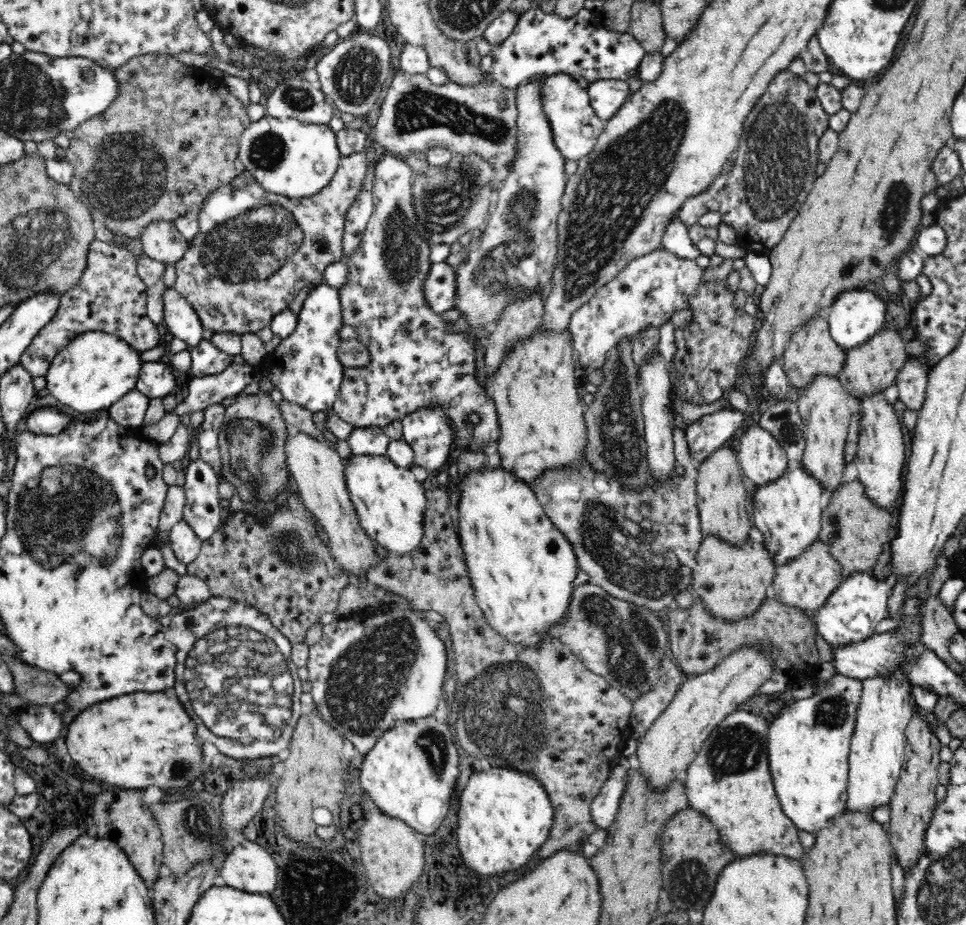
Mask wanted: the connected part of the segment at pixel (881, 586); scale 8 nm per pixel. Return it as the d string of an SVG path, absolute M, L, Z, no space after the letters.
M858 571L844 577L840 586L826 598L826 602L815 612L815 628L830 645L856 642L875 633L880 620L889 618L888 599L895 588L893 573L884 580L871 572Z

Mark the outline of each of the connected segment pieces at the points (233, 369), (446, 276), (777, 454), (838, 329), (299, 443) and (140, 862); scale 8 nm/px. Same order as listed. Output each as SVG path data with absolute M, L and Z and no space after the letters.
M232 363L220 374L204 376L204 378L192 377L189 382L189 395L182 403L176 403L175 407L166 412L182 415L184 412L205 409L213 404L220 404L223 398L239 395L244 388L250 386L254 380L254 366L248 363L242 365Z
M447 260L431 263L422 290L436 312L443 313L456 307L456 272Z
M758 421L749 423L735 438L733 445L743 475L758 486L782 476L791 465L776 437Z
M852 287L840 291L826 309L825 317L829 324L830 334L836 343L851 349L866 342L877 330L884 328L886 301L876 293L862 287Z
M288 430L284 450L288 473L296 481L296 490L302 501L324 530L328 547L336 563L342 569L352 571L354 578L356 575L361 575L378 557L380 548L361 528L346 489L344 462L340 454L331 443L320 441L302 430L296 432Z
M110 786L108 789L102 789L94 794L92 817L97 834L101 837L108 836L108 839L116 839L118 845L126 851L136 871L148 884L152 884L163 869L163 841L160 839L161 832L156 817L148 802L144 801L144 792L146 788L125 789Z

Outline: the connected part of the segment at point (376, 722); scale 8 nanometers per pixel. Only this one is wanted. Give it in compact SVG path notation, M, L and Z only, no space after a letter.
M406 602L396 603L387 610L384 607L381 609L379 607L366 607L346 616L346 618L336 618L330 624L324 625L322 638L309 646L309 658L307 660L309 677L312 680L310 692L318 712L340 735L351 740L363 756L375 745L376 739L382 735L382 732L390 730L392 725L395 725L394 721L414 720L430 716L438 708L438 702L443 697L442 684L444 684L444 676L446 676L446 647L424 615L420 611L412 609Z

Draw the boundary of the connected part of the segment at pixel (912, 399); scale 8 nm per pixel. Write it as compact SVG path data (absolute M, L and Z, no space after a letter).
M907 357L898 371L893 385L896 386L898 399L904 402L907 408L918 410L922 406L929 371L924 361L920 361L920 357Z

